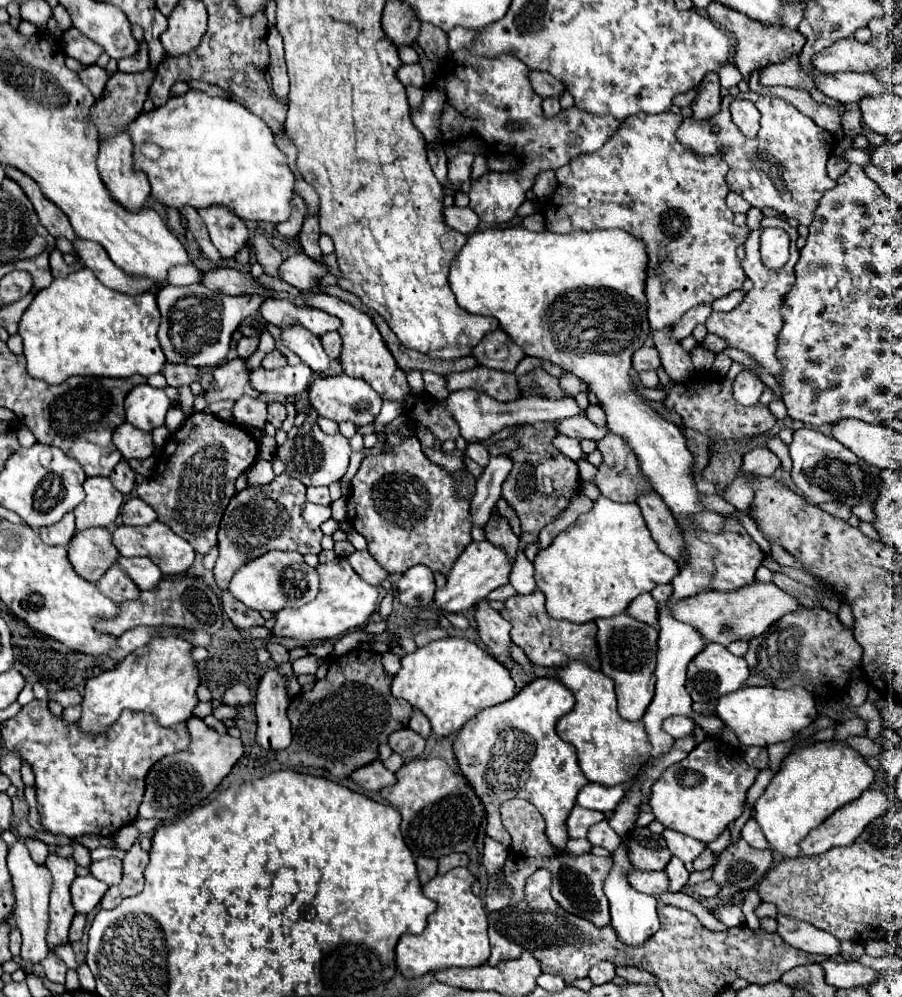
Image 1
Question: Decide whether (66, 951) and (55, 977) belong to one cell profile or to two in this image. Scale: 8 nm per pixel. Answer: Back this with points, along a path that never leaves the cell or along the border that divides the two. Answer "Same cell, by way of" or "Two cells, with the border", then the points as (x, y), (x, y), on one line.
Two cells, with the border (53, 951), (56, 955), (59, 955), (62, 958), (62, 961), (64, 961), (64, 963), (66, 964), (68, 971)

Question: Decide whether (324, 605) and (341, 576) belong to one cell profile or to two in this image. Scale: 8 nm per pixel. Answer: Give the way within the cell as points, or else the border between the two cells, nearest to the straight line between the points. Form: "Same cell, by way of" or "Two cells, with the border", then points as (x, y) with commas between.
Same cell, by way of (335, 592)

